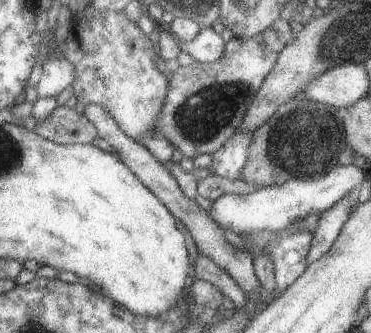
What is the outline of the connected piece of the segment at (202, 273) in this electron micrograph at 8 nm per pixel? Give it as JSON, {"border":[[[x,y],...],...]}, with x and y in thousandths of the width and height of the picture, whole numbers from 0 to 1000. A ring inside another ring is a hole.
{"border":[[[534,763],[528,775],[528,841],[577,847],[588,865],[615,871],[615,889],[636,913],[636,931],[658,931],[668,919],[668,889],[647,865],[647,853],[609,805],[588,799],[588,787],[577,787],[577,775],[566,775],[561,763]]]}

